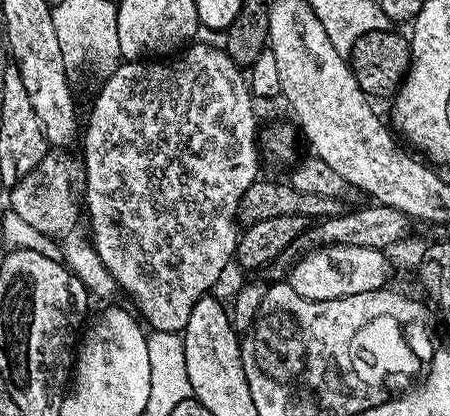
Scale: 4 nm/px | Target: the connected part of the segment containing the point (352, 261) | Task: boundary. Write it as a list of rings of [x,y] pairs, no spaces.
[[[319,245],[319,250],[306,254],[290,270],[290,287],[307,300],[336,300],[356,296],[360,292],[383,289],[390,278],[390,262],[381,250],[355,246]]]

